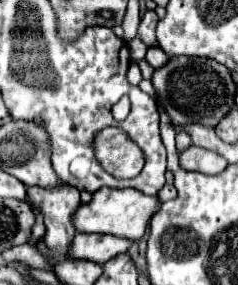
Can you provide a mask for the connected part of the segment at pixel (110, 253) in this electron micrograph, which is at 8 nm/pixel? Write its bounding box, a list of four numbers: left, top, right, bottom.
[71,234,131,262]

